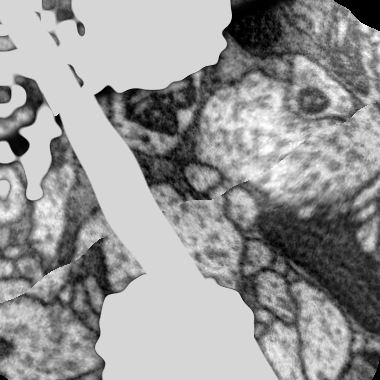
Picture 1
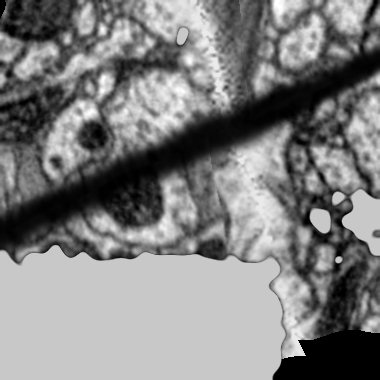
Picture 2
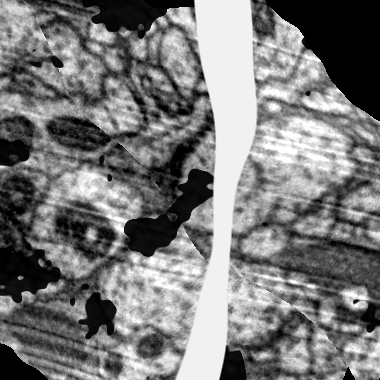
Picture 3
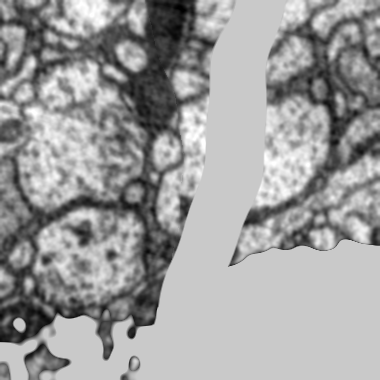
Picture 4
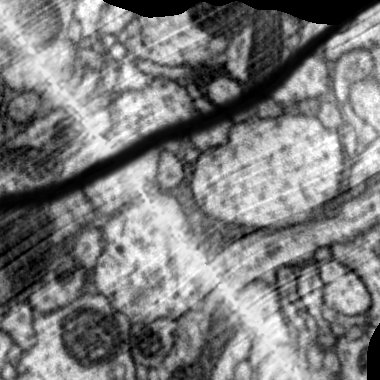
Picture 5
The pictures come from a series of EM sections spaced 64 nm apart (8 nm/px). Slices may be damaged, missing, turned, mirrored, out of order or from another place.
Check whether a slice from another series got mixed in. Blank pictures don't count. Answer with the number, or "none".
none

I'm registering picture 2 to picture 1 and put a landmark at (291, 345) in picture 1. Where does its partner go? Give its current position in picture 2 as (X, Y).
(336, 8)

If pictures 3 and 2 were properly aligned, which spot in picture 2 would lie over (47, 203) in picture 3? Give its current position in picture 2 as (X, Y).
(139, 236)

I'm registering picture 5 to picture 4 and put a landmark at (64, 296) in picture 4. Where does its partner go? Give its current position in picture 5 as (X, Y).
(127, 307)

